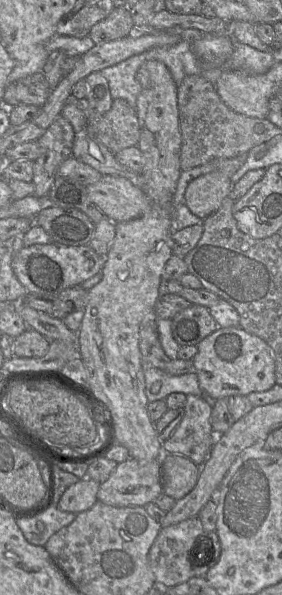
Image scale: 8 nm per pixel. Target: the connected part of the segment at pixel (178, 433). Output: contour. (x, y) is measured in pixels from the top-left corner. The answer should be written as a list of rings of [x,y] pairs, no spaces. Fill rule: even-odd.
[[[187,394],[183,410],[184,416],[180,424],[173,434],[162,444],[163,454],[184,455],[198,466],[202,466],[209,458],[217,437],[211,426],[212,407],[202,398]]]

